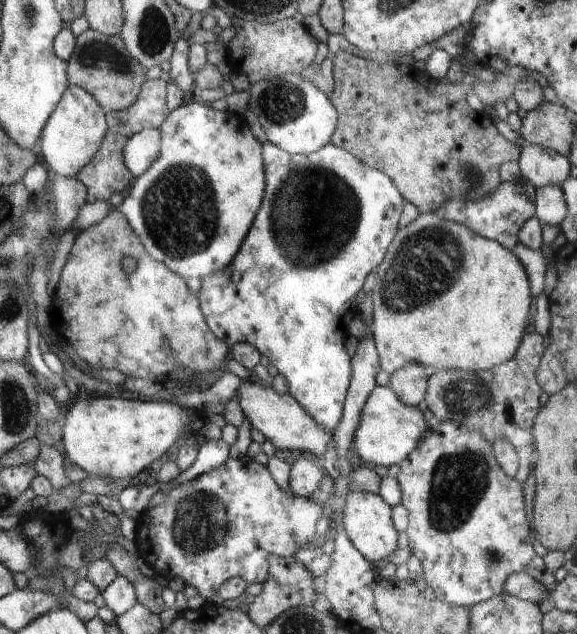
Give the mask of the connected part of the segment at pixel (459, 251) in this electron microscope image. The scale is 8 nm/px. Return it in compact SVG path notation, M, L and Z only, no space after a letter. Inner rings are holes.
M437 213L419 214L413 223L397 233L385 265L377 269L373 313L369 309L368 316L373 320L369 331L380 357L381 370L391 375L405 365L425 365L434 370L435 367L459 367L483 371L511 360L520 349L531 311L530 279L520 258L500 242L481 237L466 225L445 221Z

